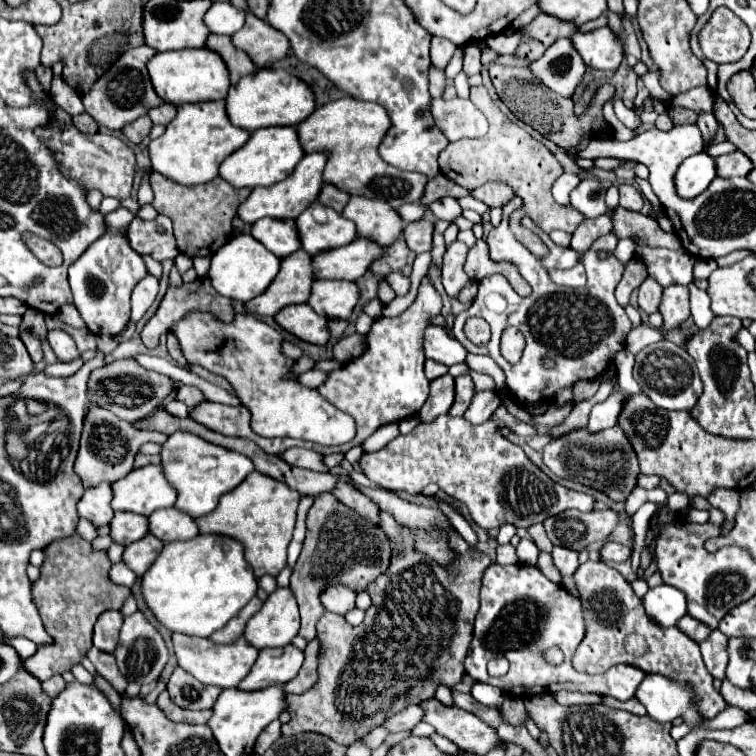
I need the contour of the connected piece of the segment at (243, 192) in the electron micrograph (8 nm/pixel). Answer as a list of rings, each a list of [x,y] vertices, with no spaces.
[[[152,173],[150,175],[150,185],[154,189],[154,201],[152,207],[162,213],[168,215],[174,223],[174,237],[178,243],[178,249],[188,255],[188,253],[216,253],[218,247],[222,247],[230,235],[232,235],[232,219],[236,217],[236,211],[240,207],[240,203],[244,203],[250,195],[250,189],[234,189],[228,181],[224,181],[222,177],[212,179],[210,183],[204,185],[180,185],[174,183],[172,179],[160,175],[160,173]]]

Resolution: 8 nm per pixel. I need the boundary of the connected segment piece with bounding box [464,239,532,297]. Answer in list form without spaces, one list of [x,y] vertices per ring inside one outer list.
[[[478,239],[474,243],[474,247],[468,251],[468,259],[466,259],[466,265],[464,265],[464,271],[466,275],[472,279],[472,281],[482,281],[484,277],[500,273],[508,279],[508,283],[512,285],[516,293],[520,293],[522,297],[528,297],[532,293],[530,285],[522,275],[518,273],[516,265],[505,261],[495,262],[490,259],[488,255],[488,245],[484,239]]]

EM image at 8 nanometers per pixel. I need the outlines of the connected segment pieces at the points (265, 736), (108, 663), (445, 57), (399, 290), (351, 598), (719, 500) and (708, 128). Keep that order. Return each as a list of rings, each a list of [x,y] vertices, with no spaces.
[[[276,719],[276,721],[272,721],[272,723],[260,733],[260,739],[256,741],[256,753],[262,755],[262,753],[280,737],[280,727],[282,727],[282,723]]]
[[[92,647],[92,649],[86,653],[86,657],[92,661],[92,665],[96,667],[96,671],[98,671],[106,681],[112,683],[112,687],[114,687],[118,693],[122,693],[122,691],[126,689],[128,681],[124,679],[124,675],[120,675],[114,655],[102,653],[102,651],[98,651],[96,647]]]
[[[432,37],[432,47],[430,47],[432,65],[444,69],[448,65],[448,61],[452,59],[454,49],[456,49],[456,45],[450,43],[448,39],[444,39],[444,37]]]
[[[390,273],[386,277],[386,281],[396,291],[396,295],[406,295],[410,291],[410,277],[406,277],[402,273]]]
[[[328,587],[328,591],[324,591],[322,603],[330,613],[338,613],[338,615],[346,615],[348,611],[352,611],[356,607],[356,593],[348,587]]]
[[[714,489],[706,501],[712,505],[712,507],[718,507],[720,511],[724,511],[726,515],[726,521],[724,521],[724,535],[732,529],[732,523],[734,523],[734,515],[738,511],[738,491],[732,491],[732,489]]]
[[[700,113],[696,125],[700,127],[700,131],[702,131],[702,135],[704,135],[704,147],[708,147],[708,145],[712,143],[712,137],[714,137],[716,129],[718,129],[716,117],[714,117],[712,113]]]

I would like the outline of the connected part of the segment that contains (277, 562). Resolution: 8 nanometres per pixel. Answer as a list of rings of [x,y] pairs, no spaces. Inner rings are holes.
[[[252,471],[252,475],[248,475],[240,487],[236,487],[236,491],[220,499],[216,511],[196,519],[196,523],[200,527],[200,533],[220,533],[242,541],[246,547],[246,559],[252,565],[256,577],[262,577],[266,573],[276,577],[286,565],[286,551],[292,541],[298,503],[300,495],[286,483]]]

